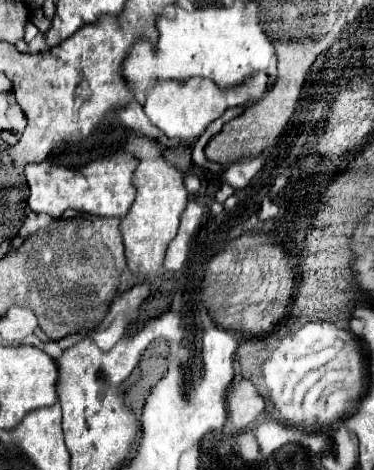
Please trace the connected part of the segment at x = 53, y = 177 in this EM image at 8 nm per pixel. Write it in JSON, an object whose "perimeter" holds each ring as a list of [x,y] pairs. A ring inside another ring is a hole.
{"perimeter":[[[117,151],[113,155],[93,159],[81,167],[63,167],[49,161],[27,165],[25,175],[31,191],[29,207],[35,213],[49,213],[53,217],[61,217],[65,209],[75,209],[79,213],[89,213],[97,217],[123,217],[129,211],[137,193],[133,185],[133,171],[137,163],[139,161],[131,153]]]}

